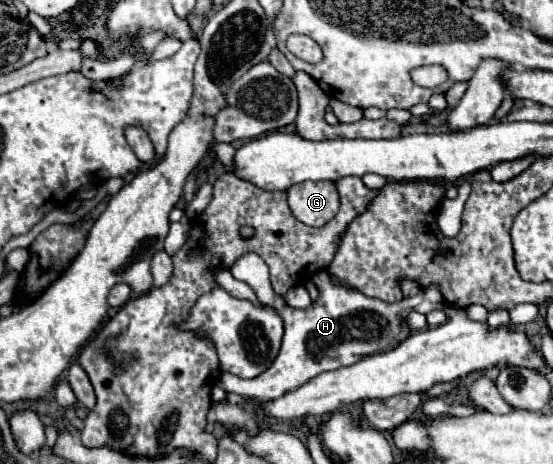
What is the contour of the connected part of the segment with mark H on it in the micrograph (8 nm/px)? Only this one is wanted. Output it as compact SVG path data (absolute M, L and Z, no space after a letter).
M257 254L241 256L233 264L231 274L237 280L247 282L255 290L257 298L263 304L273 306L285 322L283 346L269 370L265 370L261 376L251 378L251 380L243 380L243 378L227 374L227 372L223 372L219 378L219 386L225 392L235 392L235 394L249 396L255 400L275 400L275 398L283 396L285 392L303 386L307 380L315 378L321 372L351 366L365 356L381 354L381 352L395 348L403 338L407 338L411 334L411 328L407 326L407 322L403 318L403 316L407 316L407 312L425 310L427 306L437 308L439 306L437 302L443 302L437 288L429 286L429 288L421 288L417 296L403 298L401 302L389 304L379 298L365 296L359 290L333 284L327 270L321 270L321 272L317 272L319 300L305 310L297 310L297 308L287 306L285 300L273 292L269 276L267 276L269 268L261 256L257 256Z

